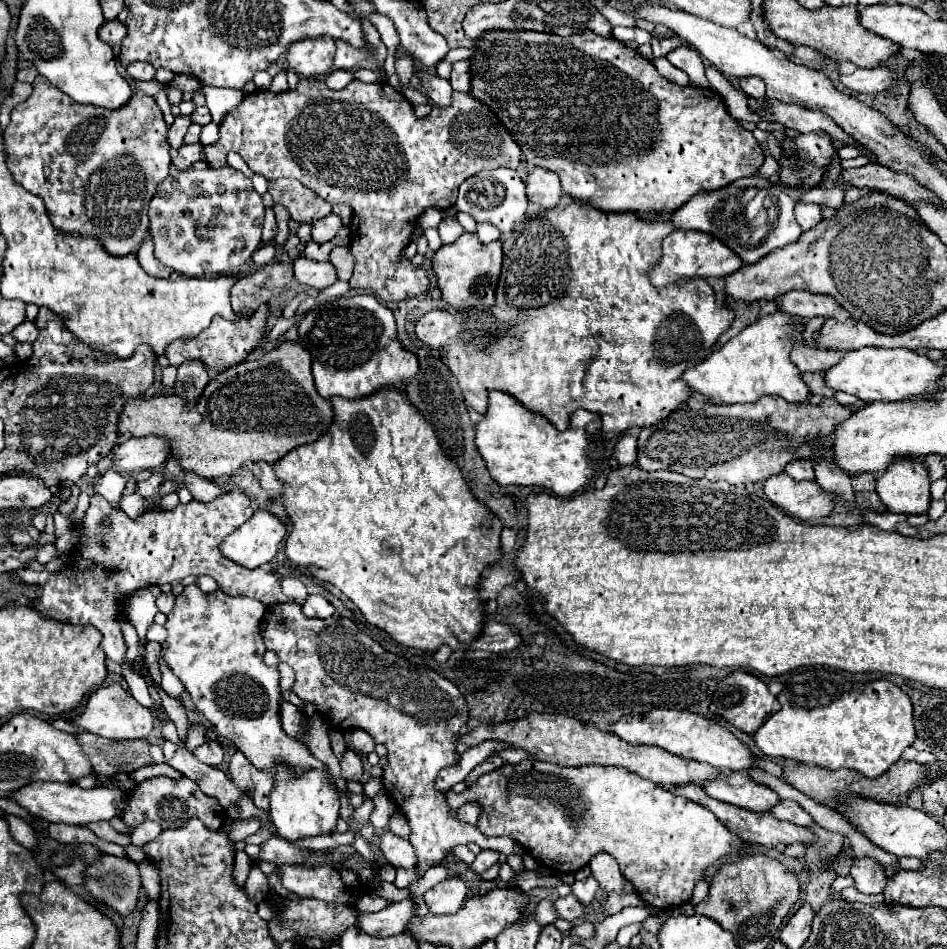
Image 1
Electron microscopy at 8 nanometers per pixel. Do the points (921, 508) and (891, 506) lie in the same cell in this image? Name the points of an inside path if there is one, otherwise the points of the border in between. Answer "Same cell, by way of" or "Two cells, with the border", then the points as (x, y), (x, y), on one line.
Same cell, by way of (907, 503)

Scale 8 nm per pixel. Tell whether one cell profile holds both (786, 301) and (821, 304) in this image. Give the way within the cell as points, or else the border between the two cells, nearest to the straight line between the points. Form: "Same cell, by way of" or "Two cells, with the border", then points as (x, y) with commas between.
Same cell, by way of (788, 299), (813, 299)

